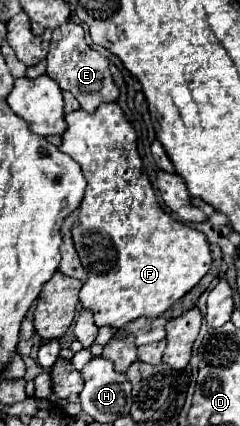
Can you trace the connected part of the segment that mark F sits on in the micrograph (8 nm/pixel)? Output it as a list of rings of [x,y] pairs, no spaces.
[[[117,103],[101,105],[95,113],[87,113],[87,111],[81,111],[81,109],[79,109],[79,111],[73,111],[73,113],[67,113],[67,115],[65,115],[65,123],[67,123],[67,131],[61,135],[63,143],[61,143],[59,151],[63,151],[65,155],[69,155],[71,159],[75,159],[75,161],[81,165],[83,175],[85,175],[85,179],[87,179],[85,197],[83,197],[83,201],[81,201],[81,213],[79,213],[79,219],[75,221],[73,229],[71,229],[71,231],[73,231],[75,249],[77,249],[77,253],[79,253],[79,259],[81,259],[81,263],[83,263],[87,275],[89,275],[87,281],[83,283],[83,287],[81,287],[79,301],[81,301],[81,305],[83,305],[85,311],[91,311],[91,313],[93,313],[93,321],[95,321],[97,327],[109,325],[109,327],[119,329],[119,327],[123,327],[123,325],[127,325],[129,321],[135,321],[135,319],[139,319],[139,317],[155,319],[155,317],[159,317],[161,313],[165,313],[175,301],[179,301],[187,291],[191,291],[191,289],[203,279],[203,275],[209,271],[209,267],[211,267],[211,253],[209,253],[209,245],[207,245],[207,241],[205,241],[205,235],[203,235],[201,231],[195,231],[195,229],[191,229],[191,227],[187,227],[187,225],[183,225],[183,223],[179,223],[179,221],[175,221],[171,215],[167,215],[167,213],[161,209],[161,205],[157,203],[157,197],[155,197],[155,193],[153,193],[151,181],[149,181],[149,177],[143,173],[143,163],[141,163],[141,157],[139,157],[139,153],[137,153],[137,133],[135,133],[135,129],[133,129],[133,125],[125,119],[125,113],[121,111],[121,107],[119,107]]]

